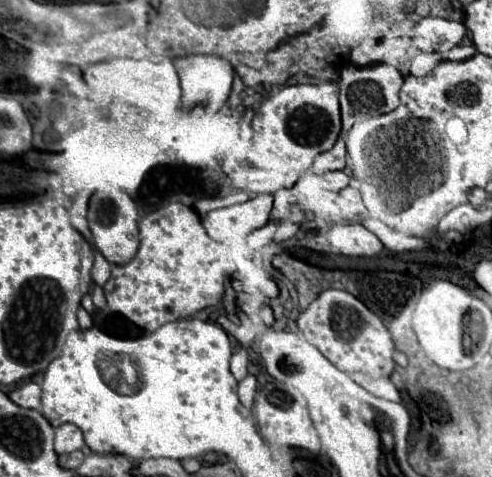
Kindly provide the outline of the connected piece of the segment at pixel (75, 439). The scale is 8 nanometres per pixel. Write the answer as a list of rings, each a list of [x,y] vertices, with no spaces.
[[[60,425],[56,429],[56,439],[54,439],[54,451],[58,455],[64,455],[64,453],[72,453],[72,451],[78,451],[84,447],[84,437],[82,437],[82,431],[76,427],[76,425]]]

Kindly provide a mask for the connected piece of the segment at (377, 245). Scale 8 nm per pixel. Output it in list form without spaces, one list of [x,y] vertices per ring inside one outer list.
[[[332,225],[328,231],[330,245],[350,257],[374,257],[382,253],[382,241],[362,225]]]

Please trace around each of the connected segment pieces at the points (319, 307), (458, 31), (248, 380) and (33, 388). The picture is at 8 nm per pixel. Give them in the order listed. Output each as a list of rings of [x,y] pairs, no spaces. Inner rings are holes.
[[[338,289],[324,291],[318,299],[314,299],[310,303],[310,307],[306,311],[300,313],[298,327],[304,335],[304,339],[308,343],[312,343],[320,353],[326,353],[326,357],[332,363],[338,363],[338,369],[344,371],[344,373],[362,371],[362,373],[368,373],[368,375],[374,375],[374,377],[382,377],[382,375],[388,375],[394,369],[394,361],[392,361],[394,343],[392,343],[392,337],[390,337],[390,331],[388,331],[386,323],[382,319],[378,319],[368,307],[364,307],[348,291],[338,291]]]
[[[426,17],[412,29],[412,47],[426,53],[446,53],[456,47],[466,35],[462,23]]]
[[[248,375],[244,377],[240,383],[238,383],[238,397],[240,397],[240,403],[244,407],[252,407],[252,401],[254,401],[254,391],[256,391],[256,377]]]
[[[27,381],[10,391],[8,395],[16,405],[26,409],[40,409],[40,385],[34,381]]]

